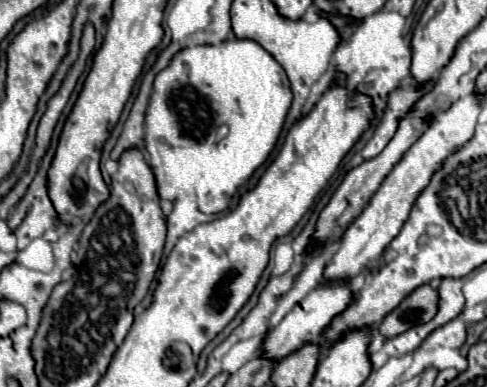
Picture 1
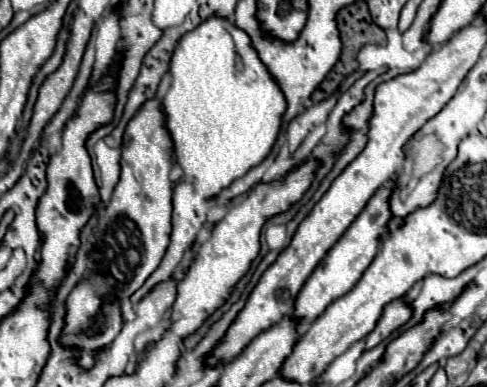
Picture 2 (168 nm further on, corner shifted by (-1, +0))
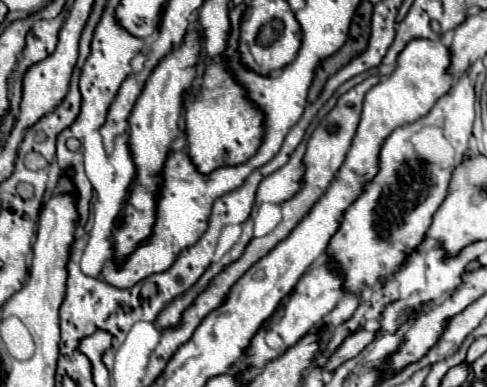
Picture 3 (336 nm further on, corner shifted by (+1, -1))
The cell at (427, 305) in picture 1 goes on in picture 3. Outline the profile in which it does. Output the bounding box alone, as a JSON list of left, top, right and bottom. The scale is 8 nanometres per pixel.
[325,330,377,370]

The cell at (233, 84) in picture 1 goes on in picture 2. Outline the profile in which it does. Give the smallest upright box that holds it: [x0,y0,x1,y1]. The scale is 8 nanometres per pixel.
[163,17,287,197]

